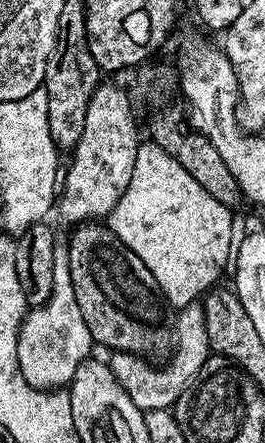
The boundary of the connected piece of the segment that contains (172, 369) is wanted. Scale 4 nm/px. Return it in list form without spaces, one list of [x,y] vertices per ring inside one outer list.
[[[199,302],[191,303],[180,309],[176,318],[175,350],[169,362],[162,369],[149,364],[150,361],[146,357],[138,354],[112,351],[108,357],[107,361],[112,374],[116,376],[124,390],[131,396],[135,406],[144,412],[168,410],[175,406],[184,388],[210,357],[204,305]]]

